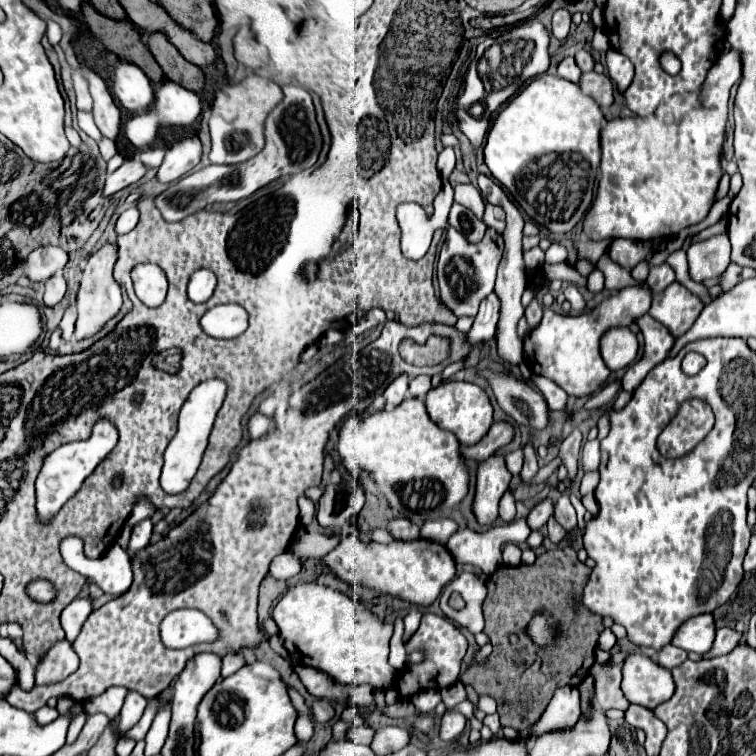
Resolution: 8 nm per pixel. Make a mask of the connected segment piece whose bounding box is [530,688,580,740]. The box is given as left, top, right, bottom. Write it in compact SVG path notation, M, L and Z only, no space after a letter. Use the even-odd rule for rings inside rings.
M558 688L558 692L554 692L554 698L550 700L548 708L544 710L544 714L540 716L536 726L532 726L530 738L534 740L542 732L552 732L552 730L562 730L562 728L574 726L578 716L580 716L578 690L576 688Z

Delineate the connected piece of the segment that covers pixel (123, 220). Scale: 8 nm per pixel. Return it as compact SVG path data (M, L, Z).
M136 208L124 210L124 212L118 216L118 222L116 222L116 234L120 236L120 234L130 232L130 230L136 226L136 222L138 222L138 212L136 212Z

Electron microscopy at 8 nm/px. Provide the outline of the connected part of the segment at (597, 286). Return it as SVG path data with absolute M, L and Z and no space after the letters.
M592 270L588 274L588 290L590 292L598 292L604 288L604 274L600 270Z

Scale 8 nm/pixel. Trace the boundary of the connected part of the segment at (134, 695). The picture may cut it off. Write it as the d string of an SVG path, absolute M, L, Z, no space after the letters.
M128 690L124 706L122 706L120 711L118 726L120 732L126 732L140 720L144 713L144 708L146 708L146 702L148 700L142 694L138 694L136 690Z

